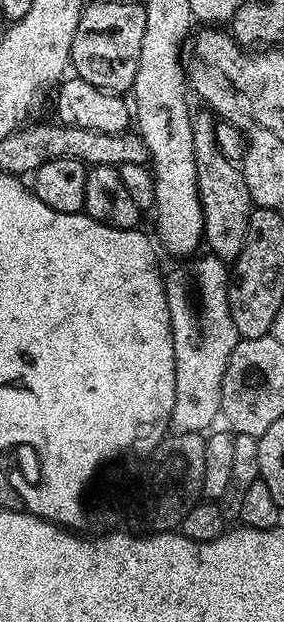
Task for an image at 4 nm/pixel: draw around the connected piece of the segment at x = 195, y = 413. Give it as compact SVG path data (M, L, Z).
M215 255L205 256L197 266L197 280L201 283L200 317L191 306L187 286L181 279L168 279L164 283L174 348L176 387L169 424L170 431L174 435L204 433L213 426L211 424L215 418L217 420L220 417L221 380L224 379L225 365L228 364L229 356L240 339L229 315L228 267Z

